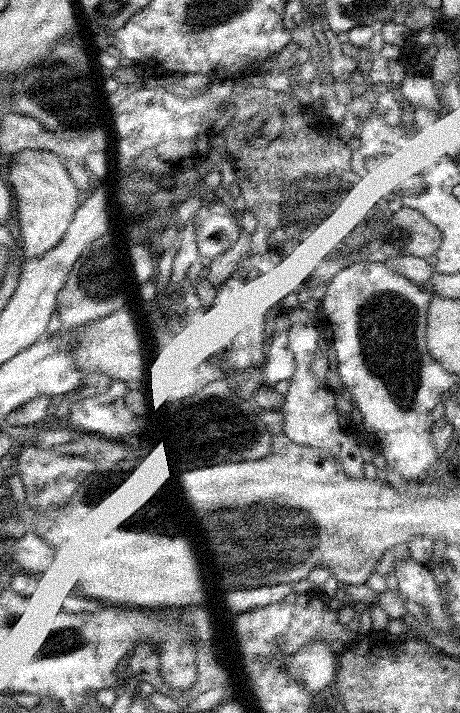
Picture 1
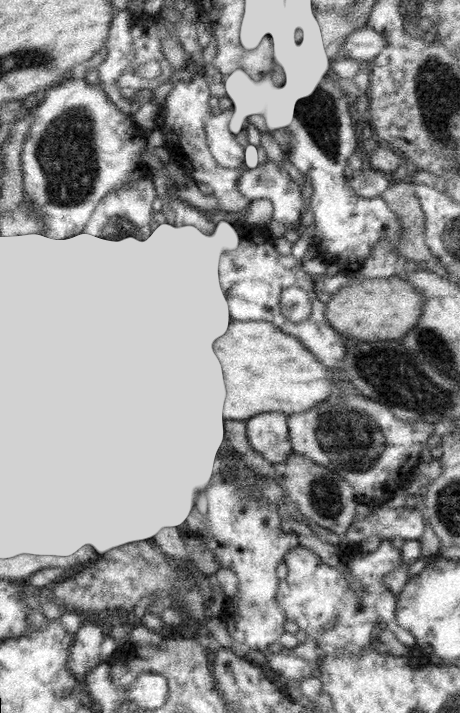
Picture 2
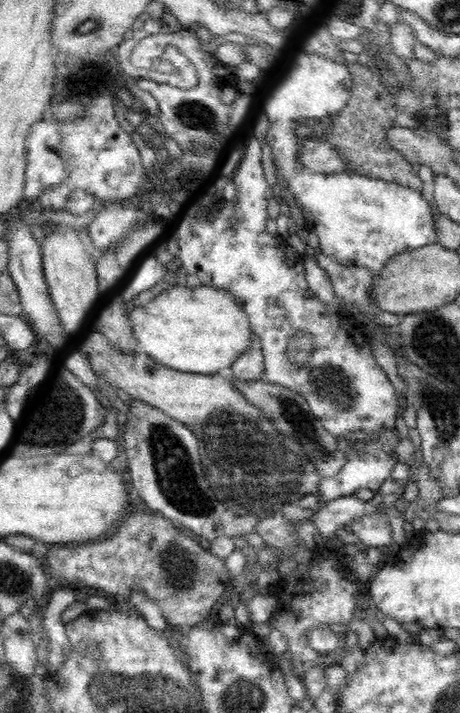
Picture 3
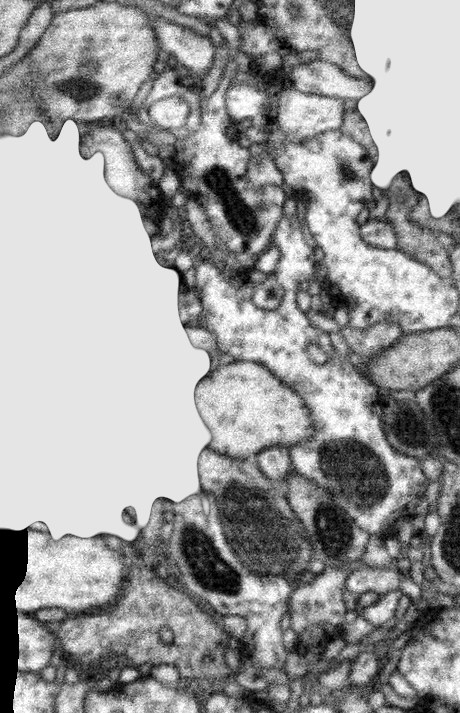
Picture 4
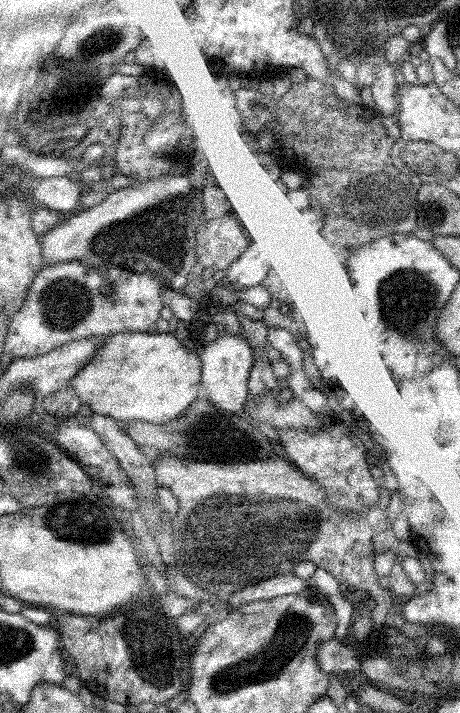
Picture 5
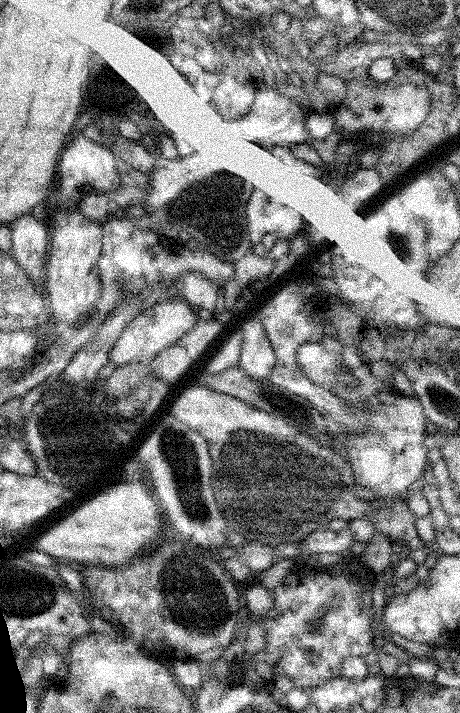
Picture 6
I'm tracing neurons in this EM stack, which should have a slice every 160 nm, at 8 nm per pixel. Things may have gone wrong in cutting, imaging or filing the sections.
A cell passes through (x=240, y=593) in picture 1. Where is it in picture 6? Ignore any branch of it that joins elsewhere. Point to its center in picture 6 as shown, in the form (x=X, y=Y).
(x=326, y=542)

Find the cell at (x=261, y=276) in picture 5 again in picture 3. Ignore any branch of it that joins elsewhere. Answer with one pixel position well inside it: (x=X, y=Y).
(x=321, y=157)

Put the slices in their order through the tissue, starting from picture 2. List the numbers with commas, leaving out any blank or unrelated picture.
2, 4, 3, 6, 5, 1

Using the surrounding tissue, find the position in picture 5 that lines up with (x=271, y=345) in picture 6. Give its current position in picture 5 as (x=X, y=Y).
(x=242, y=394)

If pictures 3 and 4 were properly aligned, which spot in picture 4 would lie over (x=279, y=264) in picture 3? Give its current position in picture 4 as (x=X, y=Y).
(x=307, y=342)

